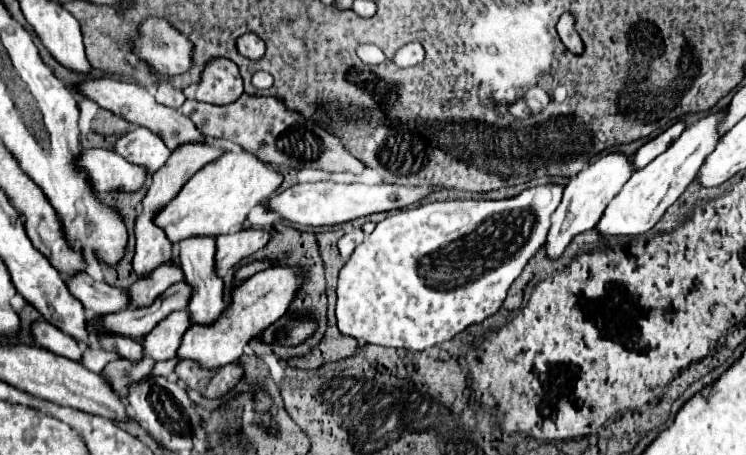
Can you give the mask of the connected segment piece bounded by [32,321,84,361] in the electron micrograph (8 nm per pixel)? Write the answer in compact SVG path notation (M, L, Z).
M46 321L34 323L32 325L32 335L34 335L36 343L46 347L48 351L52 351L56 355L62 355L66 359L72 359L72 361L82 361L84 347L76 339L72 339L70 335L56 329L54 325L50 325Z

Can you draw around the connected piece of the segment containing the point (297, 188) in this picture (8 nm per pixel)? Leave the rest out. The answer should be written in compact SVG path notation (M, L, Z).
M312 181L312 183L298 183L278 195L273 195L264 206L275 212L283 220L300 223L300 225L336 225L344 221L352 221L358 217L366 217L372 213L392 211L408 207L430 193L440 191L442 187L400 187L400 185L364 185L364 183L336 183L336 181Z

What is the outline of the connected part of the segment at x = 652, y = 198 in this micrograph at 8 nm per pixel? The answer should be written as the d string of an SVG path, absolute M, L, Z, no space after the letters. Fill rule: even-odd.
M726 111L708 113L700 121L696 121L690 129L686 129L662 155L658 155L652 163L648 163L644 169L636 171L630 181L626 181L626 187L608 203L604 215L600 217L596 231L602 237L616 235L616 237L636 237L648 233L666 213L666 209L686 191L686 187L696 179L696 173L700 165L704 163L706 155L714 151L716 143L720 141L716 127L722 121Z

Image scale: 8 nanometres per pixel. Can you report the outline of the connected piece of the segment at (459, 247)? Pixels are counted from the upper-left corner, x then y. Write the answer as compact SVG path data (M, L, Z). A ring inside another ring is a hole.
M540 185L512 199L434 201L386 217L340 269L336 287L340 333L372 345L424 351L492 317L502 307L514 279L546 243L550 215L558 207L562 191L564 187L560 185Z

